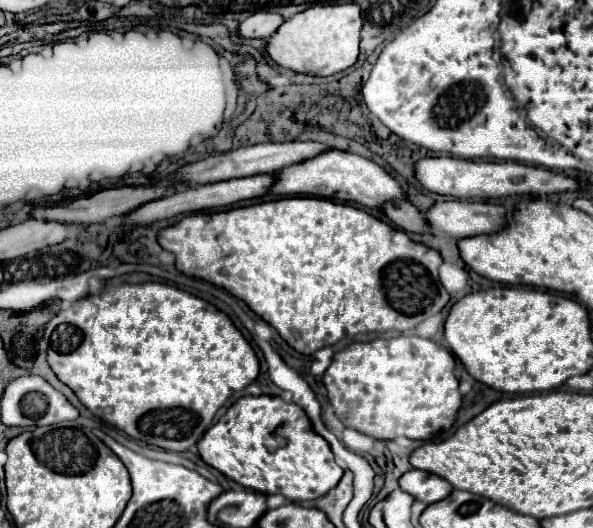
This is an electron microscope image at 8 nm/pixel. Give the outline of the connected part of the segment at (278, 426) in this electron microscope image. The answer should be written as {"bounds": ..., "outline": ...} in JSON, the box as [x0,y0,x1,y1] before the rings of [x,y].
{"bounds":[198,396,342,502],"outline":[[[242,396],[228,412],[214,424],[204,438],[198,442],[198,452],[202,460],[220,470],[226,478],[252,488],[262,494],[282,494],[290,502],[306,502],[324,496],[342,478],[342,468],[336,464],[328,442],[314,432],[304,410],[292,402],[284,402],[280,396]]]}

